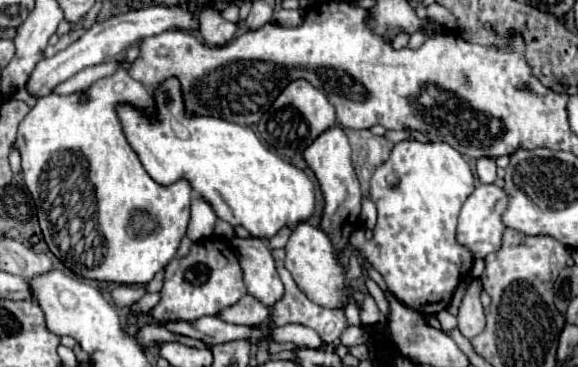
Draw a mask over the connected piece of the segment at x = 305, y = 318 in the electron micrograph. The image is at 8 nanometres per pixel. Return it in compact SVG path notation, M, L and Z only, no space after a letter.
M278 265L278 275L284 283L284 297L272 309L272 321L276 325L288 323L302 323L306 327L316 329L324 341L332 343L338 339L346 329L346 315L344 309L326 309L312 303L294 283L292 275L286 271L284 265Z

